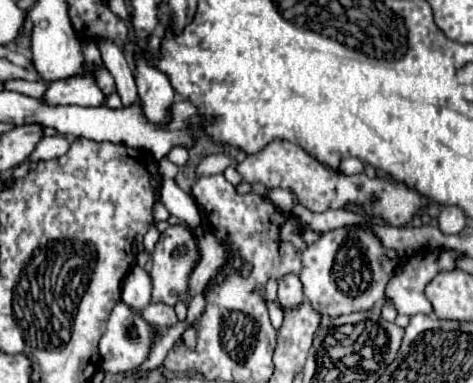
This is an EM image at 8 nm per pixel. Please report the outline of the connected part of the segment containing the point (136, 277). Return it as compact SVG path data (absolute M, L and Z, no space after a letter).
M138 263L132 265L130 275L126 275L122 283L122 301L136 311L142 311L150 303L150 291L152 291L152 279Z

